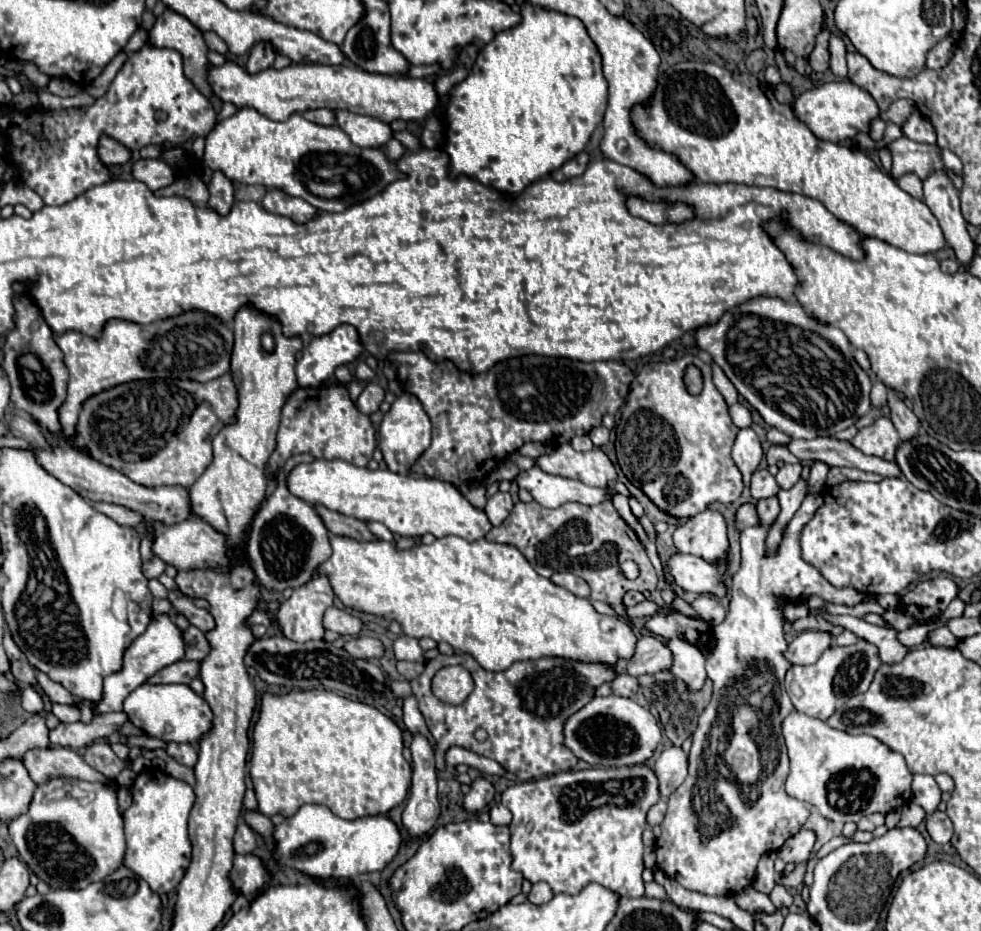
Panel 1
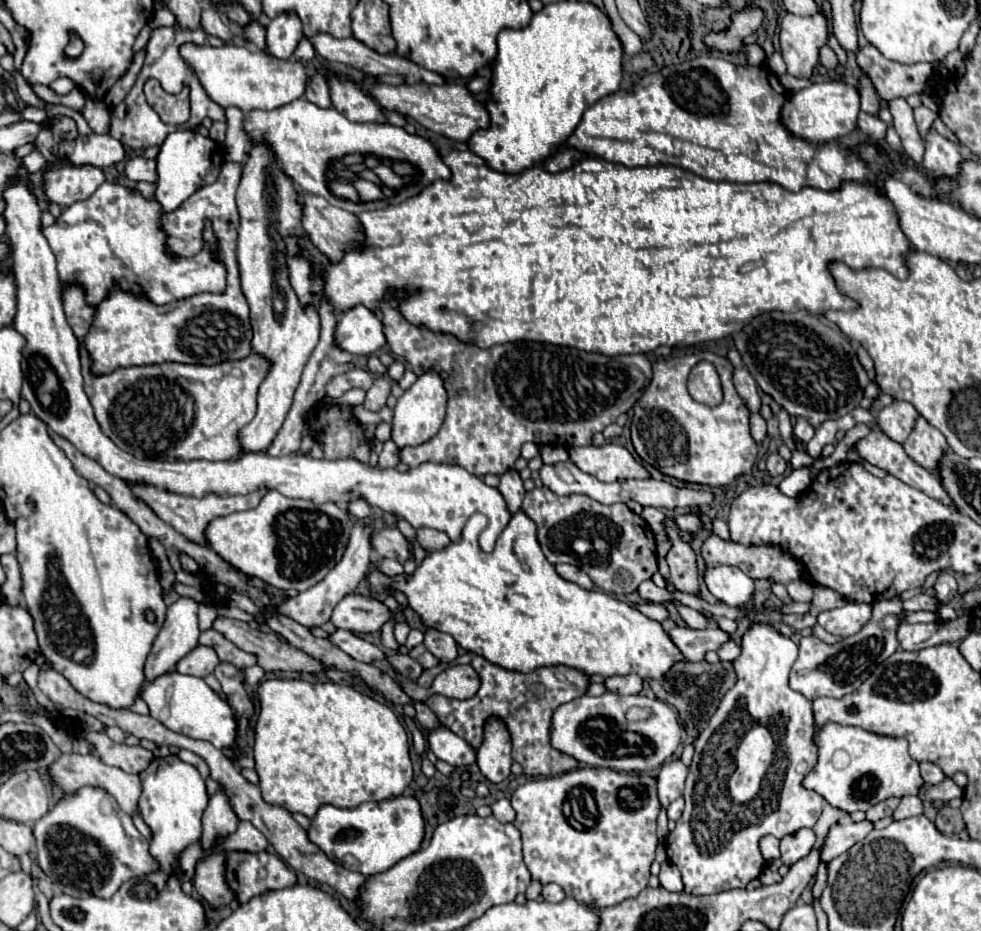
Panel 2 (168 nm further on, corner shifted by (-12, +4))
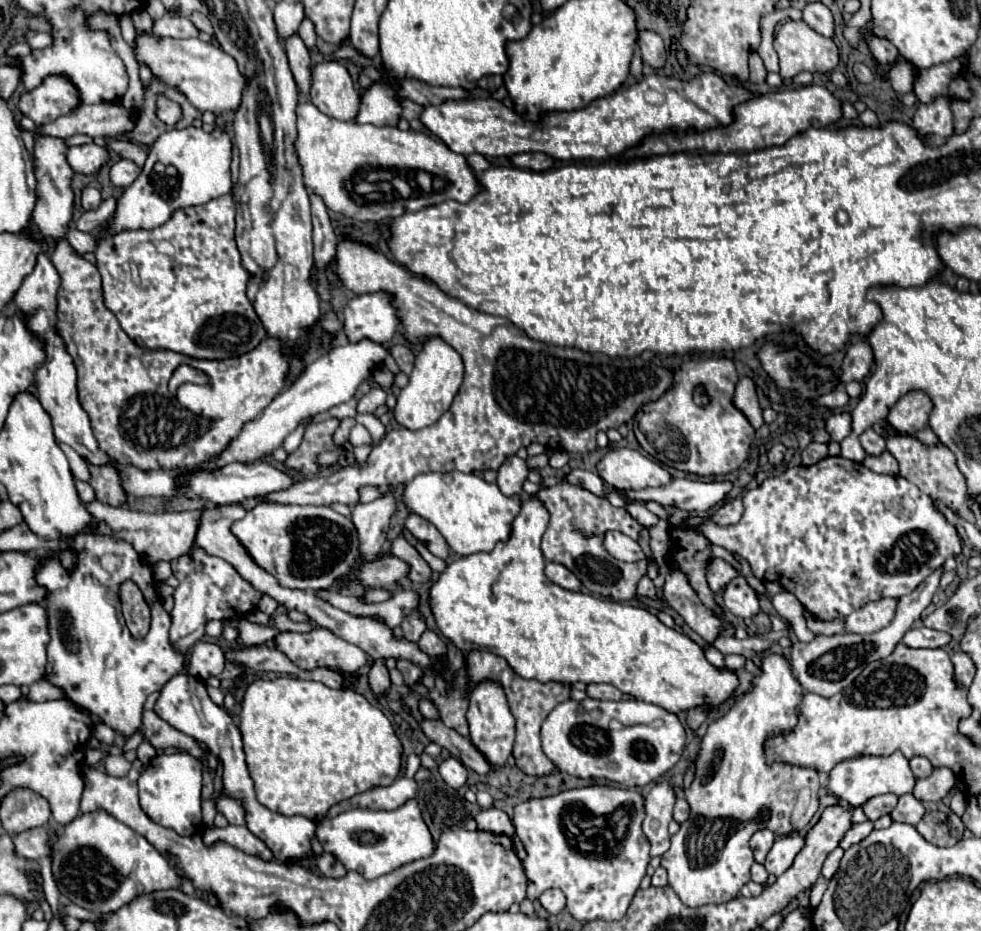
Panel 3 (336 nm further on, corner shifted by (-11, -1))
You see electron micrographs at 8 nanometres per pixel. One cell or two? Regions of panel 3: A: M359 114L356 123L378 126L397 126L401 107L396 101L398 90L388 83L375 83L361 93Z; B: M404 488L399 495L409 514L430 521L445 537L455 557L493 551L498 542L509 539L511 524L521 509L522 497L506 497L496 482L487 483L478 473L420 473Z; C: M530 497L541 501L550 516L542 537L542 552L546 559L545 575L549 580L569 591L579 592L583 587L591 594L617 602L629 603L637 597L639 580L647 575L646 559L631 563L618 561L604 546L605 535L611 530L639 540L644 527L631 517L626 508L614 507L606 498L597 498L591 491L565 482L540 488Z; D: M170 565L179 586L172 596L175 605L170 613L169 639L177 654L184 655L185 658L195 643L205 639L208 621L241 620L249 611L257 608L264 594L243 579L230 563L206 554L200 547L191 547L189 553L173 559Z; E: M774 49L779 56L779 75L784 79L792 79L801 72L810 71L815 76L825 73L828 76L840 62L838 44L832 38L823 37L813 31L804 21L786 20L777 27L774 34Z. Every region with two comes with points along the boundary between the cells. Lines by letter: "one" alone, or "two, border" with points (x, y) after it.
A: one
B: one
C: two, border (546, 562), (554, 561), (564, 564), (578, 578), (582, 586)
D: one
E: one

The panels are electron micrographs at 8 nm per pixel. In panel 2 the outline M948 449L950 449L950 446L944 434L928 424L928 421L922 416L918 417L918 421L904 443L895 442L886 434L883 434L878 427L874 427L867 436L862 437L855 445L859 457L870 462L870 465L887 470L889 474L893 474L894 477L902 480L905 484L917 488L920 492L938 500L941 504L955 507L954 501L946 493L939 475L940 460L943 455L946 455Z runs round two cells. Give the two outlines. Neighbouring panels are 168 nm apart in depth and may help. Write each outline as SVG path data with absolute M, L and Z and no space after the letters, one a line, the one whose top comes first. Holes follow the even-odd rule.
M919 416L912 432L902 443L902 448L906 454L909 454L909 458L913 459L914 463L929 470L934 477L940 477L940 460L943 455L946 455L950 446L940 430Z
M878 427L871 429L867 436L856 442L855 450L858 451L859 457L862 457L862 460L866 460L866 462L870 462L870 465L887 470L889 474L893 474L894 477L902 480L905 484L917 488L920 492L934 500L938 500L941 504L955 507L954 501L946 493L940 477L934 477L929 470L914 463L913 459L909 458L909 454L906 454L906 451L902 448L902 443L895 442L892 438L887 437Z

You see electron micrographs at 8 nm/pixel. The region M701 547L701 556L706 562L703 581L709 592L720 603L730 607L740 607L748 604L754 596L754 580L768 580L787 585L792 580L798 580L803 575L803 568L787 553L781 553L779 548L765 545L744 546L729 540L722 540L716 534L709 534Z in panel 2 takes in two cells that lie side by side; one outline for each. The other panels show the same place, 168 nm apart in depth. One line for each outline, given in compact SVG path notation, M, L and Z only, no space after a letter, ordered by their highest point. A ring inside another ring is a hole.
M709 534L701 547L701 556L706 562L706 569L718 566L735 566L742 570L744 574L754 580L767 578L768 580L787 585L792 580L798 580L803 575L803 568L794 558L787 553L781 553L779 548L765 545L744 546L729 540L722 540L716 534Z
M718 566L705 570L703 581L720 603L730 607L748 604L754 596L754 579L735 566Z

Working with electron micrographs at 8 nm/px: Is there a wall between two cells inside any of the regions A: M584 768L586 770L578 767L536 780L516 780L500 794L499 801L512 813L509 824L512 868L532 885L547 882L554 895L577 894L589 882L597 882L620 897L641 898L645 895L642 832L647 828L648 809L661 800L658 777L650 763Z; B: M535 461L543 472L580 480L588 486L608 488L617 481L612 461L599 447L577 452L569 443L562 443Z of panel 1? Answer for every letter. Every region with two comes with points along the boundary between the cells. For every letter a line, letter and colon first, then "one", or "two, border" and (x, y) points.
A: one
B: one

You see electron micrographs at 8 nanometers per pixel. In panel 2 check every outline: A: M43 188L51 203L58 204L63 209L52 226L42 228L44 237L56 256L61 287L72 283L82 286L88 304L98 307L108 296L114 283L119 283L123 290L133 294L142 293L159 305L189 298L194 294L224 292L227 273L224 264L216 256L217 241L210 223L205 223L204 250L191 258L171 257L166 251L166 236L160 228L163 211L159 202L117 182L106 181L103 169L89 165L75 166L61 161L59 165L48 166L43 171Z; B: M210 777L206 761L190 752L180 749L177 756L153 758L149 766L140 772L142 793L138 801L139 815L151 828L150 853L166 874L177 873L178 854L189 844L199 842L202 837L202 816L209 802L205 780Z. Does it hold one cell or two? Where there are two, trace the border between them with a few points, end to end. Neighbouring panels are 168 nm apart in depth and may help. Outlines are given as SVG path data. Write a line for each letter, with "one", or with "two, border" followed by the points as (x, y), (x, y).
A: two, border (105, 179), (87, 197), (78, 199), (63, 209)
B: two, border (177, 754), (182, 760), (192, 765), (204, 780)

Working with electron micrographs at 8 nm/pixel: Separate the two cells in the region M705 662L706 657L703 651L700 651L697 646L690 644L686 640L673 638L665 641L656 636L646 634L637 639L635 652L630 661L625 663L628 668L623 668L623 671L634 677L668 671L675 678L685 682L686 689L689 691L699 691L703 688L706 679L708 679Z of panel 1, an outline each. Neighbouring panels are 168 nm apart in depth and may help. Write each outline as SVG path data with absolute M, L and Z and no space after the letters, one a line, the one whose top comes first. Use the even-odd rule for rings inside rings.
M649 634L637 639L635 652L623 668L629 676L642 676L668 671L672 665L672 653L665 640Z
M680 638L667 640L665 645L672 653L672 665L668 672L685 682L686 689L689 691L701 690L708 679L705 667L706 657L703 651Z

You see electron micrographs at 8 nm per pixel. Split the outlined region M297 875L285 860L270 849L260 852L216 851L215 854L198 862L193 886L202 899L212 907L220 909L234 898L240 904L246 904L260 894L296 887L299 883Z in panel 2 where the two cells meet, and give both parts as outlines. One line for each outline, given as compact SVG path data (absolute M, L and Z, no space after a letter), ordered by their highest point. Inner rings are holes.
M270 849L260 852L225 852L225 880L240 904L246 904L255 896L272 890L296 887L299 883L297 875L285 860Z
M216 851L198 862L193 884L197 894L216 909L235 898L225 880L225 851Z

